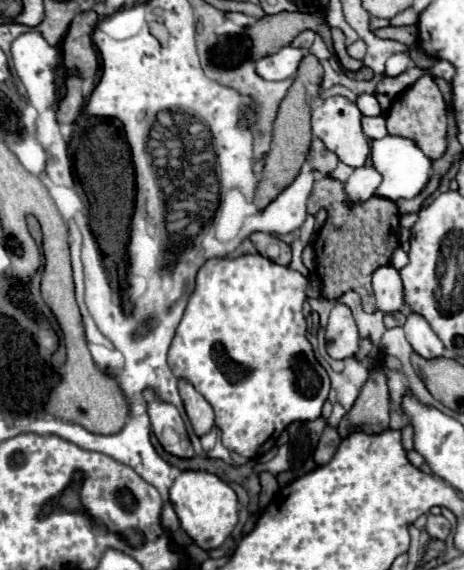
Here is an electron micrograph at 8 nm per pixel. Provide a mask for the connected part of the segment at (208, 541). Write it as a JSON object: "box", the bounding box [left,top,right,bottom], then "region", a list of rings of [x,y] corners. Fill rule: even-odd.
{"box":[170,472,238,550],"region":[[[182,472],[172,488],[170,488],[170,502],[176,510],[176,516],[184,528],[184,532],[202,548],[202,550],[216,550],[220,548],[226,538],[232,534],[238,522],[238,498],[236,492],[222,482],[216,474],[210,472]]]}

